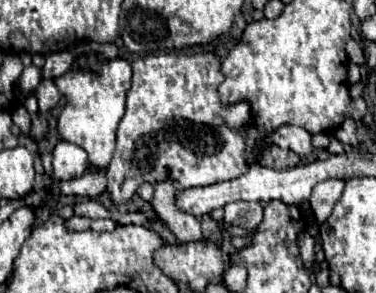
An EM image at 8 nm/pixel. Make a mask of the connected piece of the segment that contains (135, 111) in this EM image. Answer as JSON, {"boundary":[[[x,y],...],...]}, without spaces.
{"boundary":[[[163,53],[133,61],[133,81],[127,93],[127,109],[123,119],[119,121],[115,155],[107,167],[107,191],[115,203],[129,201],[143,181],[159,183],[165,179],[165,175],[175,183],[177,189],[185,189],[235,179],[249,169],[243,131],[243,125],[249,119],[249,109],[245,109],[245,113],[241,115],[241,103],[227,109],[221,107],[217,95],[221,81],[221,61],[213,53]]]}

